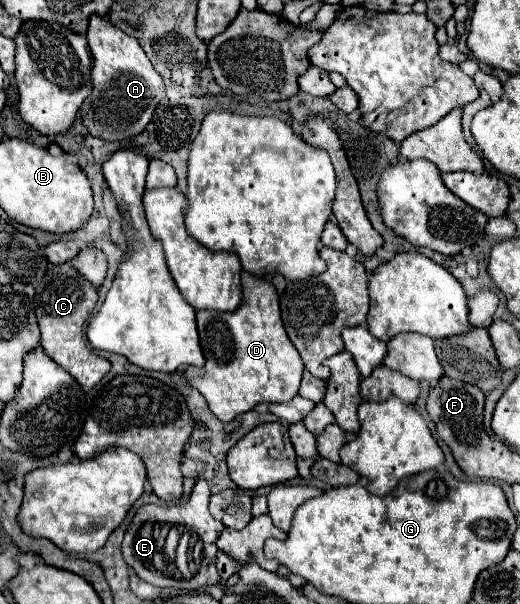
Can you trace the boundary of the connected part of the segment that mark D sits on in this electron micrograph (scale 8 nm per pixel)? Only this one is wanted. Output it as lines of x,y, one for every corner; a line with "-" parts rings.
242,272
242,304
234,312
198,310
198,334
206,356
202,368
186,368
186,380
202,392
210,410
224,422
252,410
260,402
288,402
298,394
304,364
286,336
276,288

